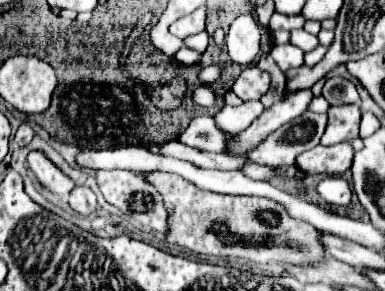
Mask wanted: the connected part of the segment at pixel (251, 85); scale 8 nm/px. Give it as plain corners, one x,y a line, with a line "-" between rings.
257,65
243,69
243,73
235,81
235,93
239,91
239,97
261,97
271,85
271,73
265,69
259,69

